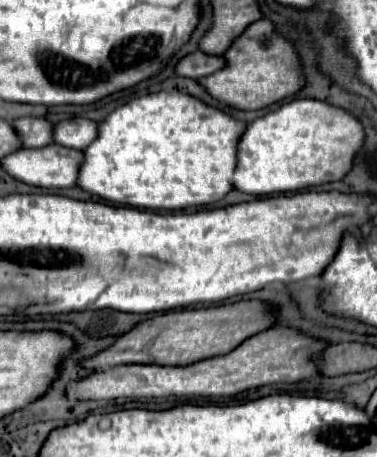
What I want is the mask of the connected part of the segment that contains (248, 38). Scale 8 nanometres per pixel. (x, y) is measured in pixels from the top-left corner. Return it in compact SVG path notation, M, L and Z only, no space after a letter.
M256 21L246 27L242 35L238 35L228 51L222 55L226 65L218 69L216 73L198 79L198 83L220 103L240 109L240 111L252 111L262 109L266 105L272 105L274 101L280 101L292 93L296 93L302 85L302 73L298 69L296 51L292 45L284 39L280 39L274 33L274 27L270 21Z

